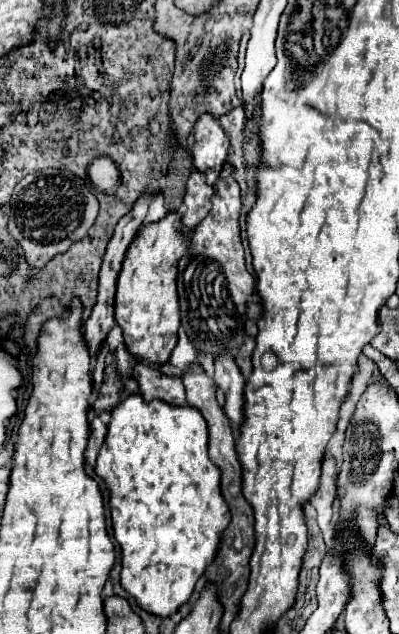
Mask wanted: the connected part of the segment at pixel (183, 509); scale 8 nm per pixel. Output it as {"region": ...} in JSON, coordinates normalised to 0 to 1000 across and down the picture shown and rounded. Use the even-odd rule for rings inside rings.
{"region":[[[326,623],[321,629],[301,632],[286,645],[281,645],[281,658],[271,667],[271,683],[261,692],[261,702],[246,715],[241,724],[241,737],[236,746],[266,762],[266,771],[276,778],[276,812],[281,812],[281,834],[286,834],[286,850],[296,853],[301,866],[306,866],[306,901],[301,901],[301,923],[311,926],[311,932],[321,938],[336,942],[341,954],[366,964],[381,967],[391,973],[426,973],[436,970],[461,951],[476,948],[481,935],[486,935],[486,923],[496,916],[496,910],[511,904],[511,897],[536,885],[541,872],[546,872],[546,860],[551,860],[551,844],[556,838],[571,831],[576,825],[576,800],[566,797],[556,778],[551,778],[551,746],[546,737],[526,727],[521,721],[521,677],[516,677],[516,664],[511,658],[501,658],[496,645],[486,648],[481,642],[436,642],[436,639],[416,639],[411,632],[376,632],[366,636],[356,629],[356,623]]]}

